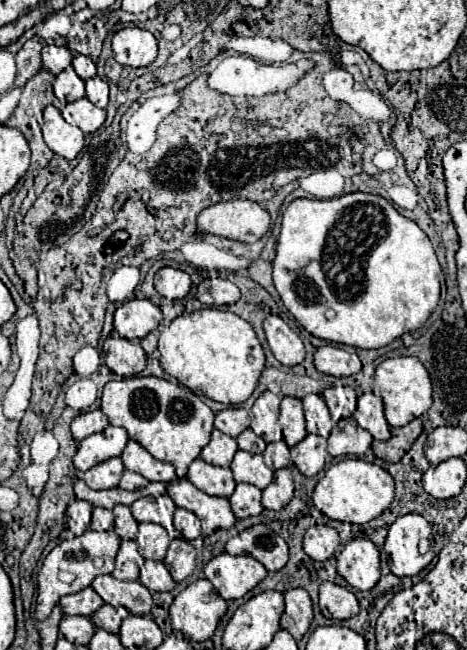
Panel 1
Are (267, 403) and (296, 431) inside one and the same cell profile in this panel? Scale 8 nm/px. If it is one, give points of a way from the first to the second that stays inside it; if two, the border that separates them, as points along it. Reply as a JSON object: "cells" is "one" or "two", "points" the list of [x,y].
{"cells":"two","points":[[281,399],[278,422],[280,423],[282,429],[283,439]]}

